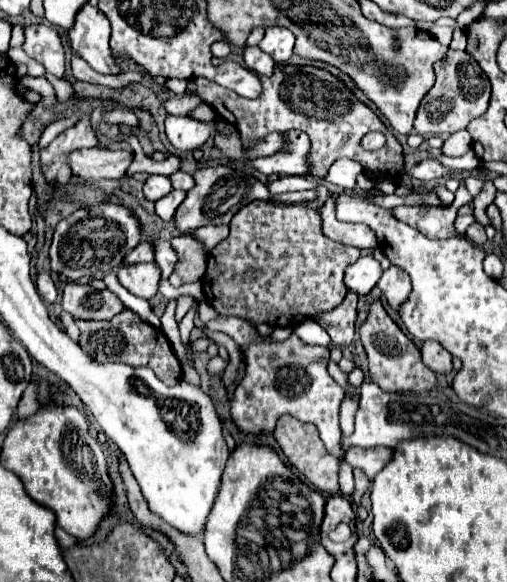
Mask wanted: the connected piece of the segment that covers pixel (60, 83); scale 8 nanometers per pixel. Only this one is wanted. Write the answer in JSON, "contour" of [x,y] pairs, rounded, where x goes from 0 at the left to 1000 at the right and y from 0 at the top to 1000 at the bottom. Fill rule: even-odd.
{"contour":[[[91,127],[91,134],[103,141],[103,148],[107,148],[107,155],[110,155],[114,175],[134,175],[134,172],[146,168],[146,148],[142,148],[142,141],[134,141],[130,134],[99,131],[99,127]]]}

